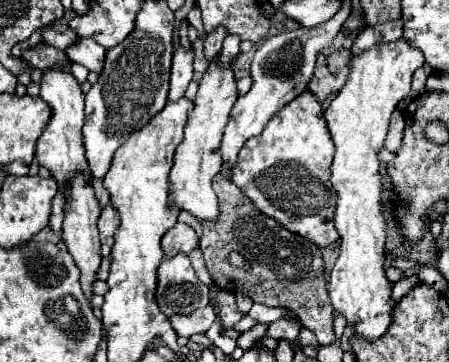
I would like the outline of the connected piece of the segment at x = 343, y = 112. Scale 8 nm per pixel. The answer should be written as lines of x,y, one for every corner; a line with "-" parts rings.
404,37
392,41
392,43
376,43
368,49
364,49
360,55
352,55
348,61
350,75
342,91
332,99
328,109
324,111
324,117
328,121
328,129
332,135
332,141
336,145
336,155
332,161
332,185
338,191
338,209
336,209
336,229
340,233
340,257
330,273
330,301
332,307
338,309
348,321
354,323
354,331
364,335
368,341
374,341
382,337
392,321
392,283
384,275
384,241
386,241
386,223
382,217
382,175
380,175
380,161
378,161
378,149
384,145
386,133
388,133
388,123
390,115
400,103
410,93
410,83
412,75
418,67
424,65
424,53
416,47
412,47

